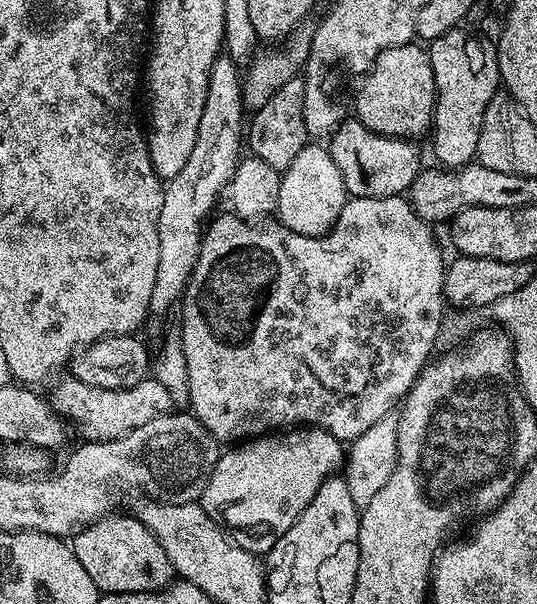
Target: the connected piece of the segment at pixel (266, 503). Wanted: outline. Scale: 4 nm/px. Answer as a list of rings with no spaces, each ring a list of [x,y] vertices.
[[[284,429],[279,433],[269,433],[253,437],[247,441],[229,446],[228,451],[211,464],[203,480],[204,492],[198,496],[198,502],[205,513],[242,549],[253,553],[267,553],[272,544],[294,525],[294,521],[314,501],[318,489],[333,473],[341,470],[346,459],[346,451],[341,440],[332,436],[330,431],[319,429]]]

